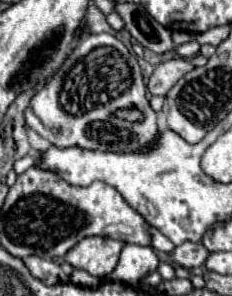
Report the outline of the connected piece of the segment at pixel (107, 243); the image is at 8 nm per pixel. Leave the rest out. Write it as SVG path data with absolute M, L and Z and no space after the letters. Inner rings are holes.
M84 237L84 241L78 241L68 253L66 261L72 267L84 269L90 275L106 277L114 271L120 251L124 243L110 237Z

